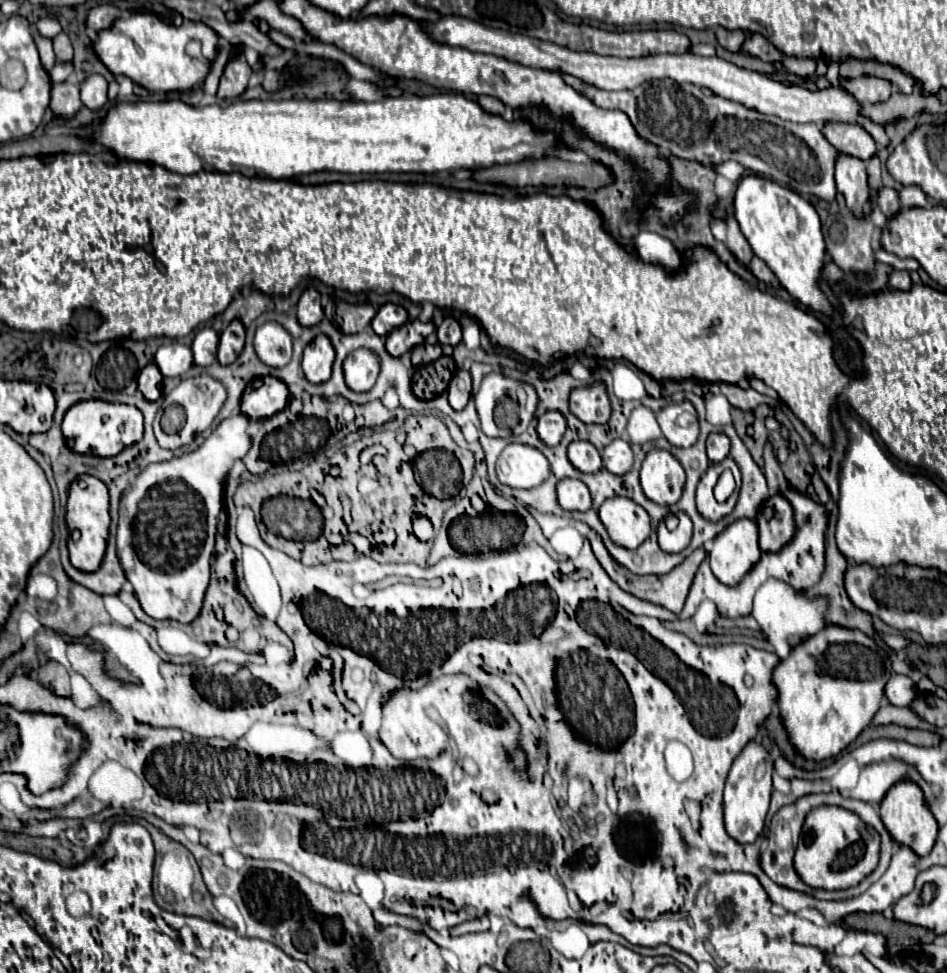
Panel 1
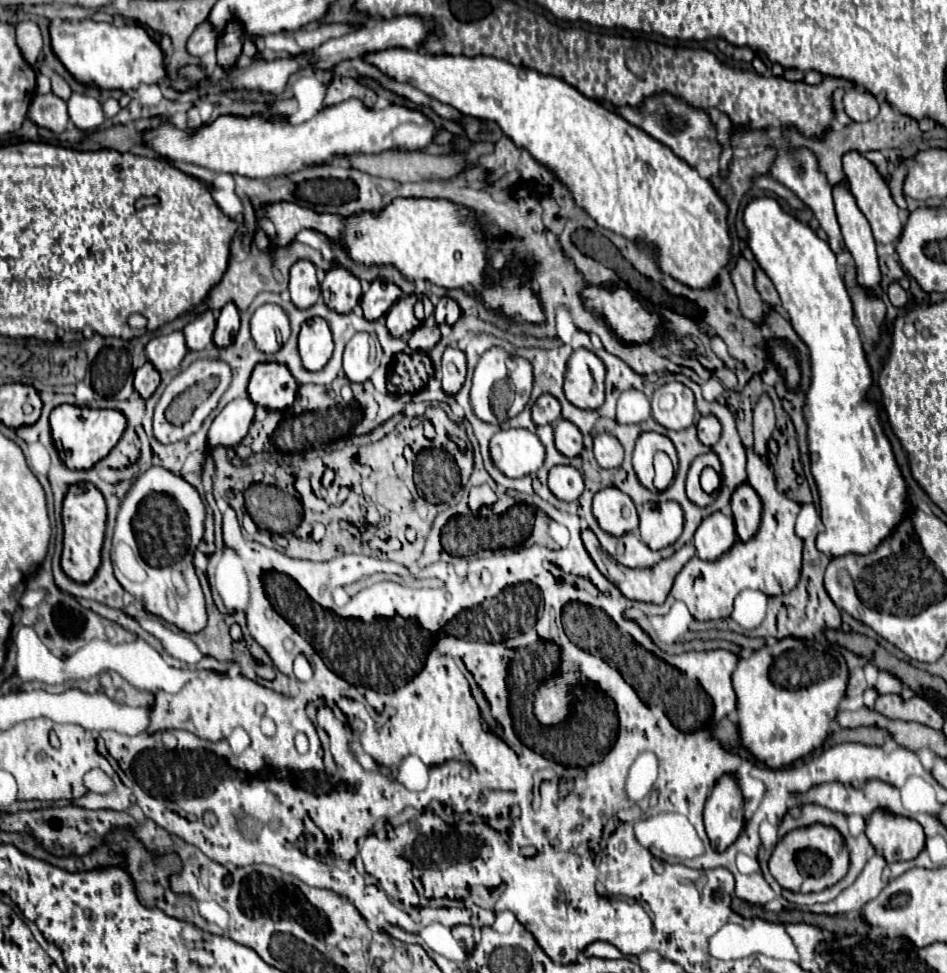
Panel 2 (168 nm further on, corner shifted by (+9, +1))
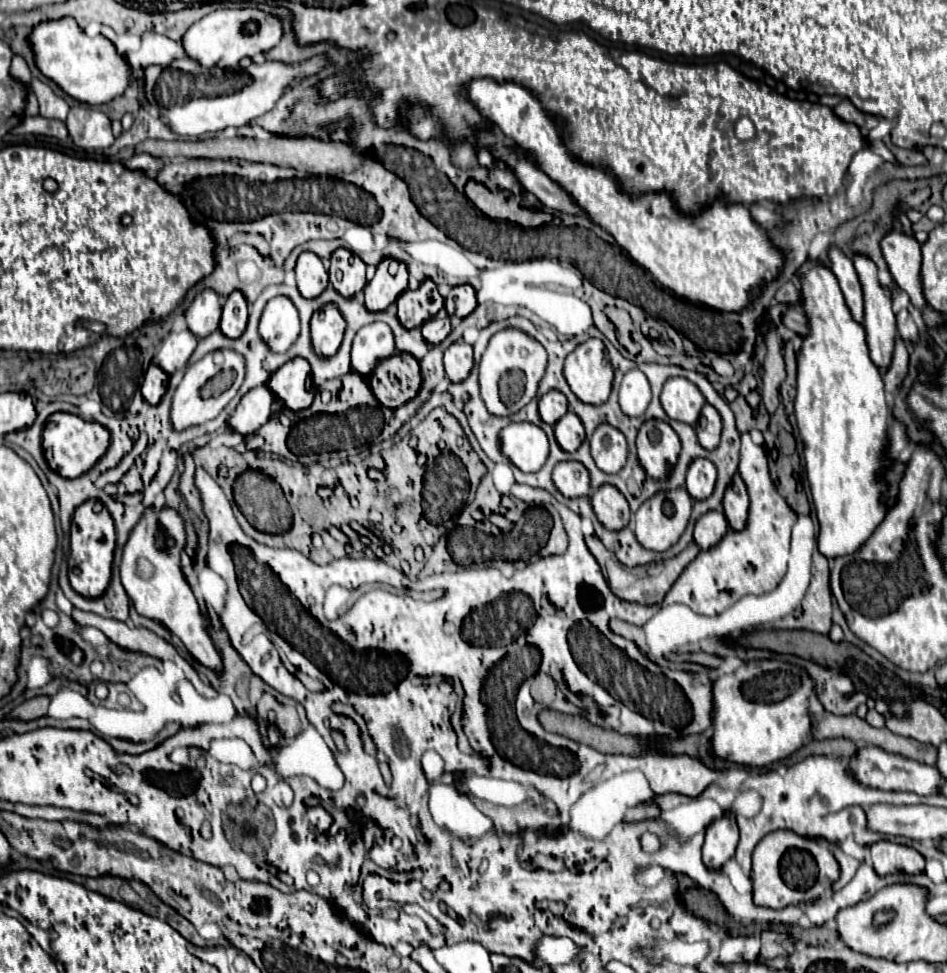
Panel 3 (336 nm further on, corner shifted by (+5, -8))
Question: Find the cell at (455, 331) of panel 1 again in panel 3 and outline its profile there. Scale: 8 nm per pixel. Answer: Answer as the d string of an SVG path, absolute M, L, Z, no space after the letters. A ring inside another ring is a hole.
M460 285L460 287L452 287L448 297L444 299L444 307L448 315L456 315L460 319L468 317L474 307L476 307L476 293L470 285Z

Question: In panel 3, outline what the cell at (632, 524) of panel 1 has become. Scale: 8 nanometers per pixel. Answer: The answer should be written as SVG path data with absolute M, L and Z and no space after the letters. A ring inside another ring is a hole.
M602 485L600 489L596 489L592 495L592 507L594 513L598 517L598 521L610 529L610 531L618 531L624 529L630 523L630 507L626 497L612 485Z

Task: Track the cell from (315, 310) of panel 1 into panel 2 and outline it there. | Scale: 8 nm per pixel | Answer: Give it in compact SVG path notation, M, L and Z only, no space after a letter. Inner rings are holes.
M298 260L290 268L290 296L296 308L310 308L320 296L316 266L310 260Z

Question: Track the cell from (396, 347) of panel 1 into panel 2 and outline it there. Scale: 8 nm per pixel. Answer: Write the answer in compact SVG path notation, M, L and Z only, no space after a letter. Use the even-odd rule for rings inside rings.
M406 296L400 298L386 316L386 326L390 330L392 336L404 336L408 332L412 332L414 328L420 326L420 320L414 316L414 304L418 302L418 296Z

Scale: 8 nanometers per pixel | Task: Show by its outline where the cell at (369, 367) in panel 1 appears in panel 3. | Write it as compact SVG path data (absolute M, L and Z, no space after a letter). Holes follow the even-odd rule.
M370 323L362 327L352 343L352 367L362 377L370 377L376 365L394 355L394 337L386 323Z

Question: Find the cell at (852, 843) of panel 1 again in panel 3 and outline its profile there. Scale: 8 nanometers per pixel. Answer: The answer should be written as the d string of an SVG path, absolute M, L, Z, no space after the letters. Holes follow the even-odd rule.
M774 831L766 835L752 855L752 883L754 903L760 907L782 909L788 903L812 901L824 893L840 877L840 865L830 849L814 839L796 835L792 831Z

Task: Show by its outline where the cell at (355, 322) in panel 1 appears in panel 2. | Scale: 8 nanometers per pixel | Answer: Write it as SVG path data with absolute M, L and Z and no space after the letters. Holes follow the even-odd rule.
M334 264L326 272L326 278L322 280L320 286L322 286L322 296L326 306L342 314L350 312L362 298L360 280L340 264Z

